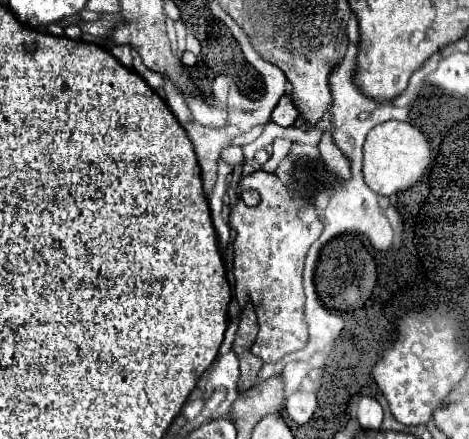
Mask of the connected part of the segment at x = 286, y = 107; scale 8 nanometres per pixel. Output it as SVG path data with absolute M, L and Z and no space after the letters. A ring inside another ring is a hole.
M283 95L275 107L275 111L271 113L271 121L281 125L281 127L289 127L297 121L299 117L299 109L295 105L295 101L291 99L291 95Z

